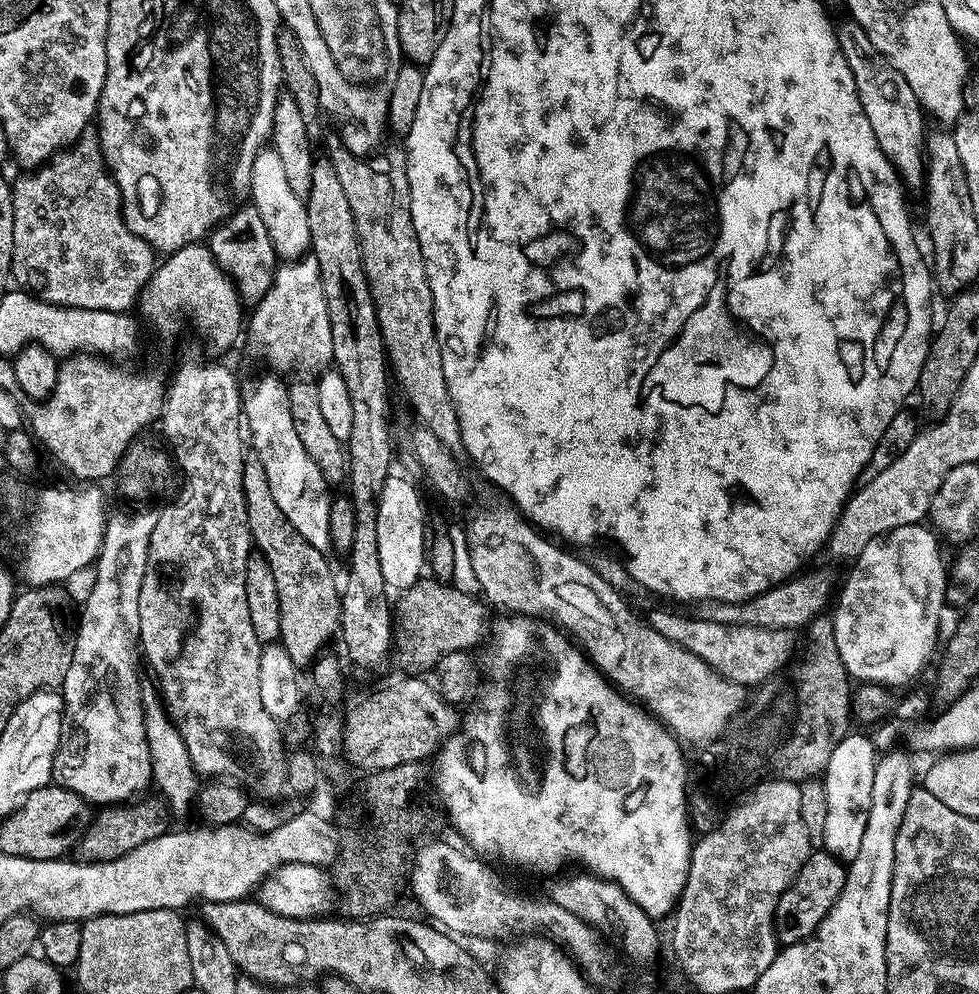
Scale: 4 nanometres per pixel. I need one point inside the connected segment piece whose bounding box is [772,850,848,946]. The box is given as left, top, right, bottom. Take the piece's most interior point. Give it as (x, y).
(816, 887)

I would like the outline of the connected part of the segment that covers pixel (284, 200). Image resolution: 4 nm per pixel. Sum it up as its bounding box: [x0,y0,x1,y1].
[250,154,310,258]

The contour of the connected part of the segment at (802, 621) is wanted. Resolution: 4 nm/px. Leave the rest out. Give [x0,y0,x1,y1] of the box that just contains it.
[692,570,834,630]

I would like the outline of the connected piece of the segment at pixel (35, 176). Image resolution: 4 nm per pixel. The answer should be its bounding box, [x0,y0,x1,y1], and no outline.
[11,134,158,312]

